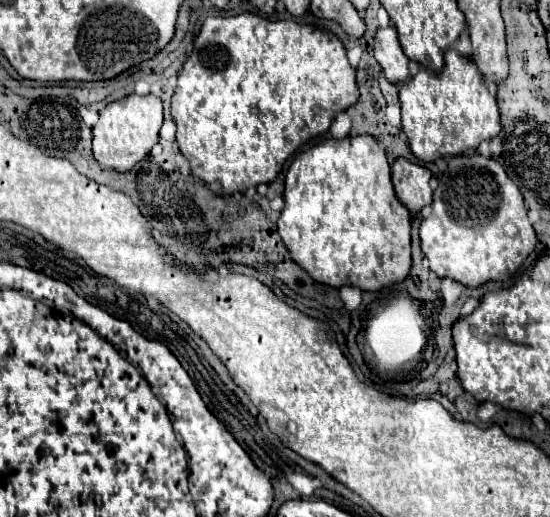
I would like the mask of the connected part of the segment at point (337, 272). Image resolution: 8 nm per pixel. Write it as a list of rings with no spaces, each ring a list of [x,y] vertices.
[[[372,135],[344,137],[340,141],[324,139],[302,151],[286,171],[284,187],[286,207],[278,219],[278,233],[292,259],[304,267],[316,281],[342,287],[354,285],[362,291],[380,291],[402,281],[412,265],[410,259],[410,211],[398,201],[390,181],[386,153]]]

